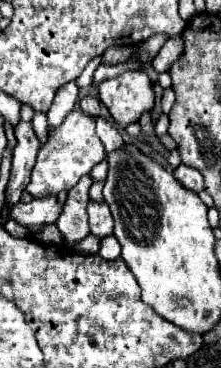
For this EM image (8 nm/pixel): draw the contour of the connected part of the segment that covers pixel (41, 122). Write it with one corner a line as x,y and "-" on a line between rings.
34,111
32,127
34,127
34,131
36,131
36,135
38,135
40,143
42,143
42,141
46,141
46,131
48,131
48,121
46,121
46,113
42,113
42,111

